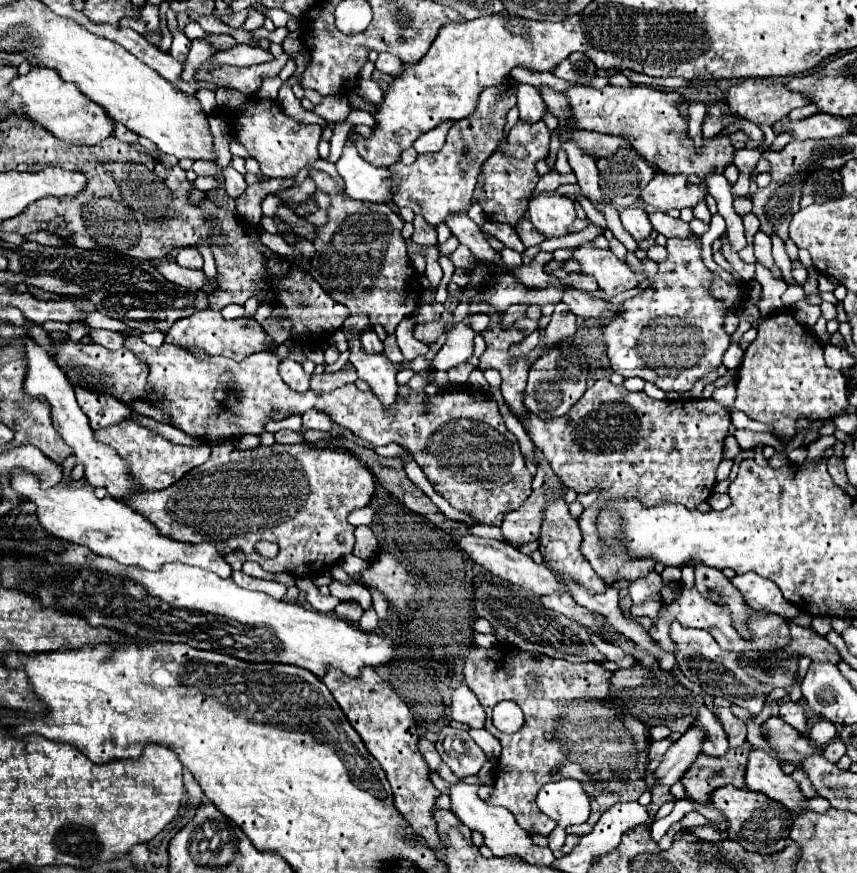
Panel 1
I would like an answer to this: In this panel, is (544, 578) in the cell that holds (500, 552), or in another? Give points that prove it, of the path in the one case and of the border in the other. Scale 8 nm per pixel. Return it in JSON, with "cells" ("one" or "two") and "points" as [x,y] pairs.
{"cells":"one","points":[[508,562]]}

